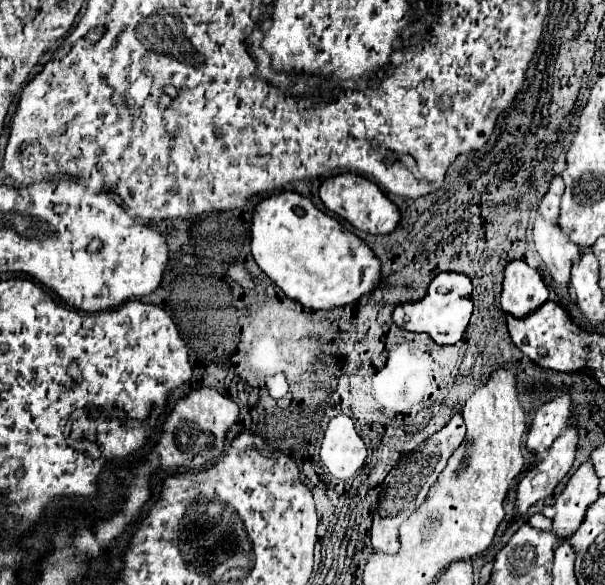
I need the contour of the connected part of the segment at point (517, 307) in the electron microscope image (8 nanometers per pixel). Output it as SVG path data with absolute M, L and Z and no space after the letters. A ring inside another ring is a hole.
M512 261L506 265L502 287L502 309L518 319L534 313L548 301L548 287L526 261Z

